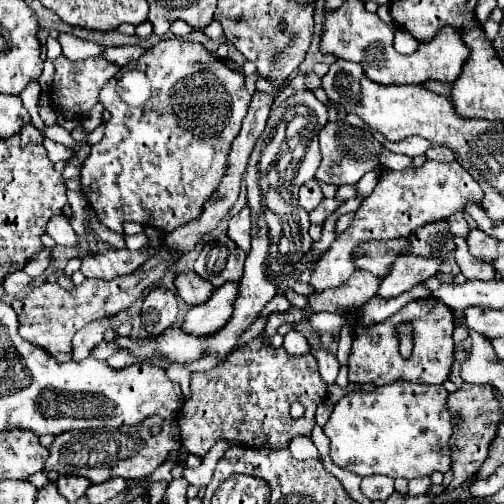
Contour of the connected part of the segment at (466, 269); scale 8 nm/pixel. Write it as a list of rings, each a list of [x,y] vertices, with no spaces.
[[[454,237],[454,242],[456,243],[454,259],[456,259],[456,263],[458,263],[458,267],[466,279],[492,279],[496,275],[494,267],[490,267],[488,263],[470,255],[466,239]]]

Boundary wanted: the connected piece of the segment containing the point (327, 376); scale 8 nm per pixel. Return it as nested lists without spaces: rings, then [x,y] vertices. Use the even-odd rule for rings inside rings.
[[[318,347],[318,349],[310,349],[310,353],[316,357],[316,361],[320,363],[320,375],[322,379],[332,385],[336,381],[336,375],[338,375],[338,369],[340,369],[340,363],[336,359],[336,355],[328,353],[324,347]]]

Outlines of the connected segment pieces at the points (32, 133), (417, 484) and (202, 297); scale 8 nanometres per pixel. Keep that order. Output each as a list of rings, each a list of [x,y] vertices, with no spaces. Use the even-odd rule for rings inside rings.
[[[24,125],[24,129],[22,129],[22,133],[20,133],[20,139],[24,141],[24,143],[44,143],[44,137],[42,137],[42,133],[34,127],[34,125]]]
[[[428,477],[412,479],[412,481],[408,483],[408,487],[410,487],[408,495],[424,495],[424,493],[430,489],[430,479],[428,479]]]
[[[182,273],[182,275],[178,275],[174,285],[176,285],[178,295],[190,307],[202,305],[206,299],[210,299],[210,295],[214,291],[214,287],[208,281],[204,281],[200,275],[196,275],[196,273]]]

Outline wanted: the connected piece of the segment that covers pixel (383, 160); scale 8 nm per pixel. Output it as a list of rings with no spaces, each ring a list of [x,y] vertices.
[[[382,145],[382,153],[380,153],[380,165],[382,165],[382,167],[400,171],[400,169],[410,167],[412,162],[413,158],[398,153],[392,153],[392,151],[386,149],[386,145]]]

